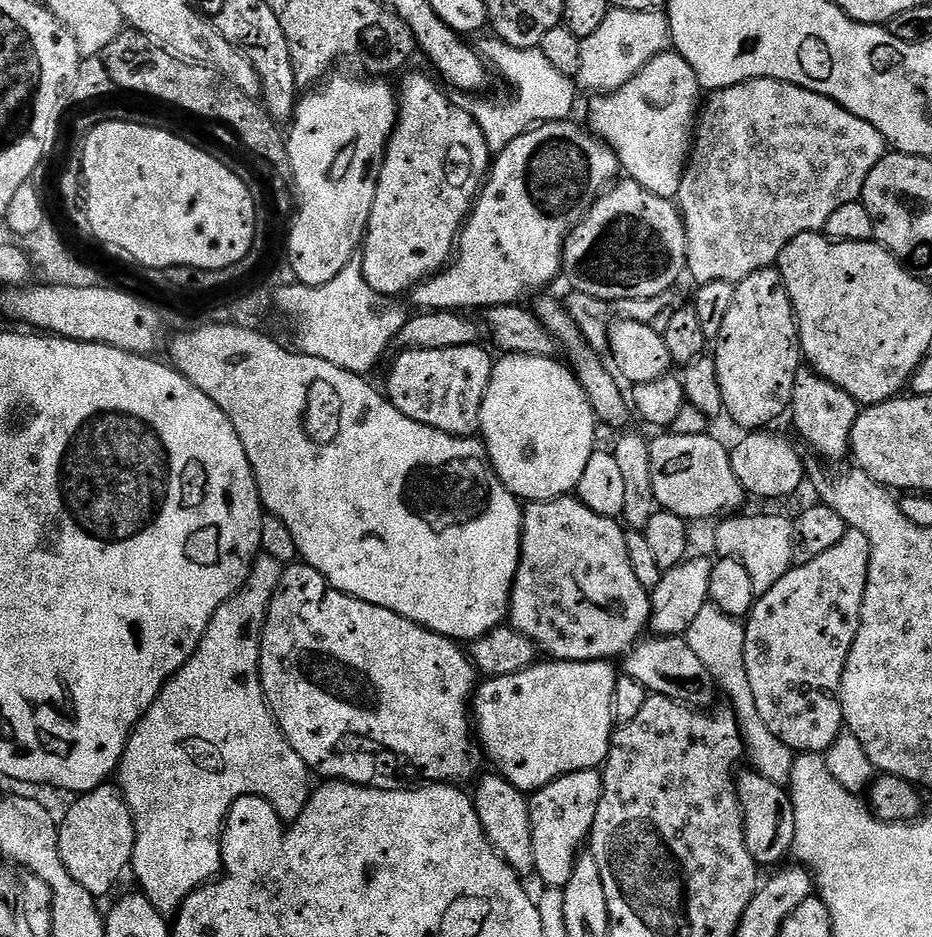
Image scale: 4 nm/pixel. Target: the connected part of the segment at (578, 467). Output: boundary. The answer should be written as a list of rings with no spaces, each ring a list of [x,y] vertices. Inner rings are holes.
[[[510,352],[500,357],[493,363],[492,377],[490,378],[490,386],[488,393],[484,399],[484,409],[480,411],[480,427],[479,435],[482,437],[490,462],[494,466],[494,470],[500,475],[500,480],[509,490],[512,491],[521,501],[524,502],[543,502],[546,500],[557,500],[559,496],[566,496],[575,493],[578,482],[582,478],[582,470],[586,470],[586,462],[590,462],[590,454],[597,451],[596,444],[596,427],[598,421],[596,419],[596,411],[592,409],[588,401],[588,395],[584,392],[584,387],[580,385],[580,381],[576,378],[576,373],[567,363],[559,364],[556,360],[551,360],[548,356],[542,356],[537,353],[526,352]]]

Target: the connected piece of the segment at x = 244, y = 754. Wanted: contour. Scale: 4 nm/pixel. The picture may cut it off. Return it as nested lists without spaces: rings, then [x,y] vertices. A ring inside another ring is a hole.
[[[263,554],[257,556],[256,561],[252,564],[252,572],[248,575],[248,581],[244,583],[243,589],[237,592],[231,600],[227,600],[212,616],[210,626],[200,643],[200,649],[188,659],[186,666],[178,669],[175,676],[169,679],[158,694],[158,698],[150,706],[148,713],[136,723],[120,759],[118,787],[124,800],[128,803],[128,809],[132,811],[132,821],[136,824],[136,841],[132,851],[130,872],[136,875],[137,882],[144,887],[141,888],[143,895],[148,897],[149,902],[158,911],[165,914],[175,913],[197,889],[207,885],[213,879],[211,876],[216,871],[221,871],[220,838],[224,830],[225,819],[235,800],[243,796],[261,796],[263,800],[271,802],[272,807],[282,818],[295,818],[308,805],[310,795],[308,776],[310,777],[310,770],[306,766],[306,762],[302,762],[299,754],[292,749],[290,742],[284,737],[283,730],[277,726],[276,719],[272,717],[272,712],[268,709],[268,699],[264,697],[264,687],[260,681],[260,629],[264,627],[266,598],[271,597],[277,586],[282,582],[284,569],[285,565],[279,564],[274,558]]]

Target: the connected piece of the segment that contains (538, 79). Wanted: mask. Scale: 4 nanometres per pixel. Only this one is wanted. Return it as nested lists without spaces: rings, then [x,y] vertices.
[[[503,42],[495,43],[482,48],[483,55],[491,63],[492,60],[496,63],[497,70],[512,83],[516,91],[516,97],[509,104],[488,104],[480,112],[485,137],[493,149],[499,150],[541,122],[569,119],[573,115],[571,112],[576,104],[578,88],[573,77],[562,74],[562,70],[558,70],[558,66],[554,66],[554,62],[550,62],[539,47],[515,48]]]

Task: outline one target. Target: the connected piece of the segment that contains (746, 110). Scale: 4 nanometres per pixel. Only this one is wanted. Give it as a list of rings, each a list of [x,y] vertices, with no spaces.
[[[749,80],[746,84],[736,84],[733,88],[722,88],[715,93],[716,96],[708,104],[708,109],[703,109],[702,115],[698,120],[698,131],[694,136],[694,147],[690,152],[690,159],[686,165],[686,171],[684,174],[683,180],[680,181],[680,190],[678,193],[678,207],[684,218],[684,225],[688,231],[688,266],[687,271],[692,272],[692,276],[696,279],[695,283],[697,285],[709,284],[715,280],[726,280],[729,282],[739,282],[747,278],[750,274],[754,274],[758,270],[763,268],[773,267],[779,261],[780,252],[784,249],[788,243],[791,242],[794,238],[798,238],[798,234],[803,232],[820,232],[821,230],[827,229],[828,219],[830,214],[834,214],[834,210],[838,210],[838,206],[843,204],[851,204],[853,202],[859,201],[861,199],[862,193],[864,191],[864,184],[868,180],[868,175],[870,171],[870,166],[875,166],[880,159],[886,154],[886,141],[881,132],[878,131],[876,127],[870,122],[866,122],[862,118],[858,118],[854,114],[850,114],[844,109],[841,104],[836,104],[832,101],[829,96],[819,96],[817,92],[812,92],[809,88],[800,88],[797,84],[787,84],[784,80]]]

